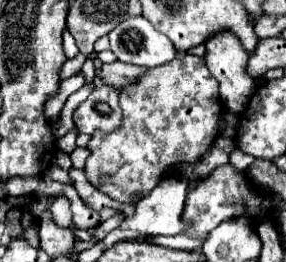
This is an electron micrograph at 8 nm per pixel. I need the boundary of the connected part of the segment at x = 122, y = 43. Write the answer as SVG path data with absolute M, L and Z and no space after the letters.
M129 17L109 33L111 51L119 61L141 65L141 67L159 67L175 59L175 45L143 17Z

